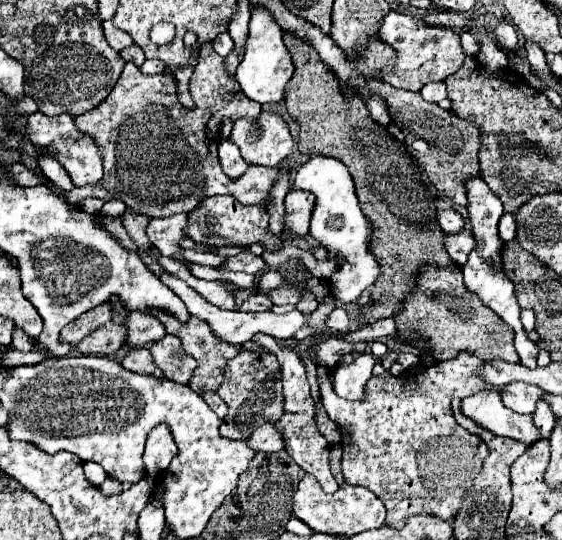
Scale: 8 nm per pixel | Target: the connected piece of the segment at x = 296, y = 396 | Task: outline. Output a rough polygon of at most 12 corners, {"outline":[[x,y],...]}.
{"outline":[[300,357],[282,361],[284,415],[276,423],[286,451],[326,493],[338,489],[330,473],[330,445],[316,427]]}

